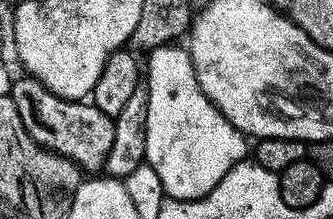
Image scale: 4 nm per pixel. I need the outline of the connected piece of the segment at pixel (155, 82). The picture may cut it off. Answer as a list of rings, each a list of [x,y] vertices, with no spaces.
[[[167,45],[165,47],[158,47],[155,51],[149,52],[147,63],[144,63],[144,80],[148,83],[149,100],[148,100],[148,117],[146,123],[147,129],[147,149],[145,162],[156,171],[160,177],[160,183],[163,185],[165,194],[171,199],[203,199],[207,193],[212,189],[216,189],[216,185],[220,185],[220,181],[224,177],[224,173],[228,173],[236,163],[243,162],[248,155],[248,147],[246,151],[246,143],[248,143],[247,136],[242,132],[237,131],[227,119],[222,116],[220,109],[216,109],[216,105],[212,105],[209,97],[200,89],[200,81],[196,81],[196,69],[190,60],[190,52],[182,45]]]

